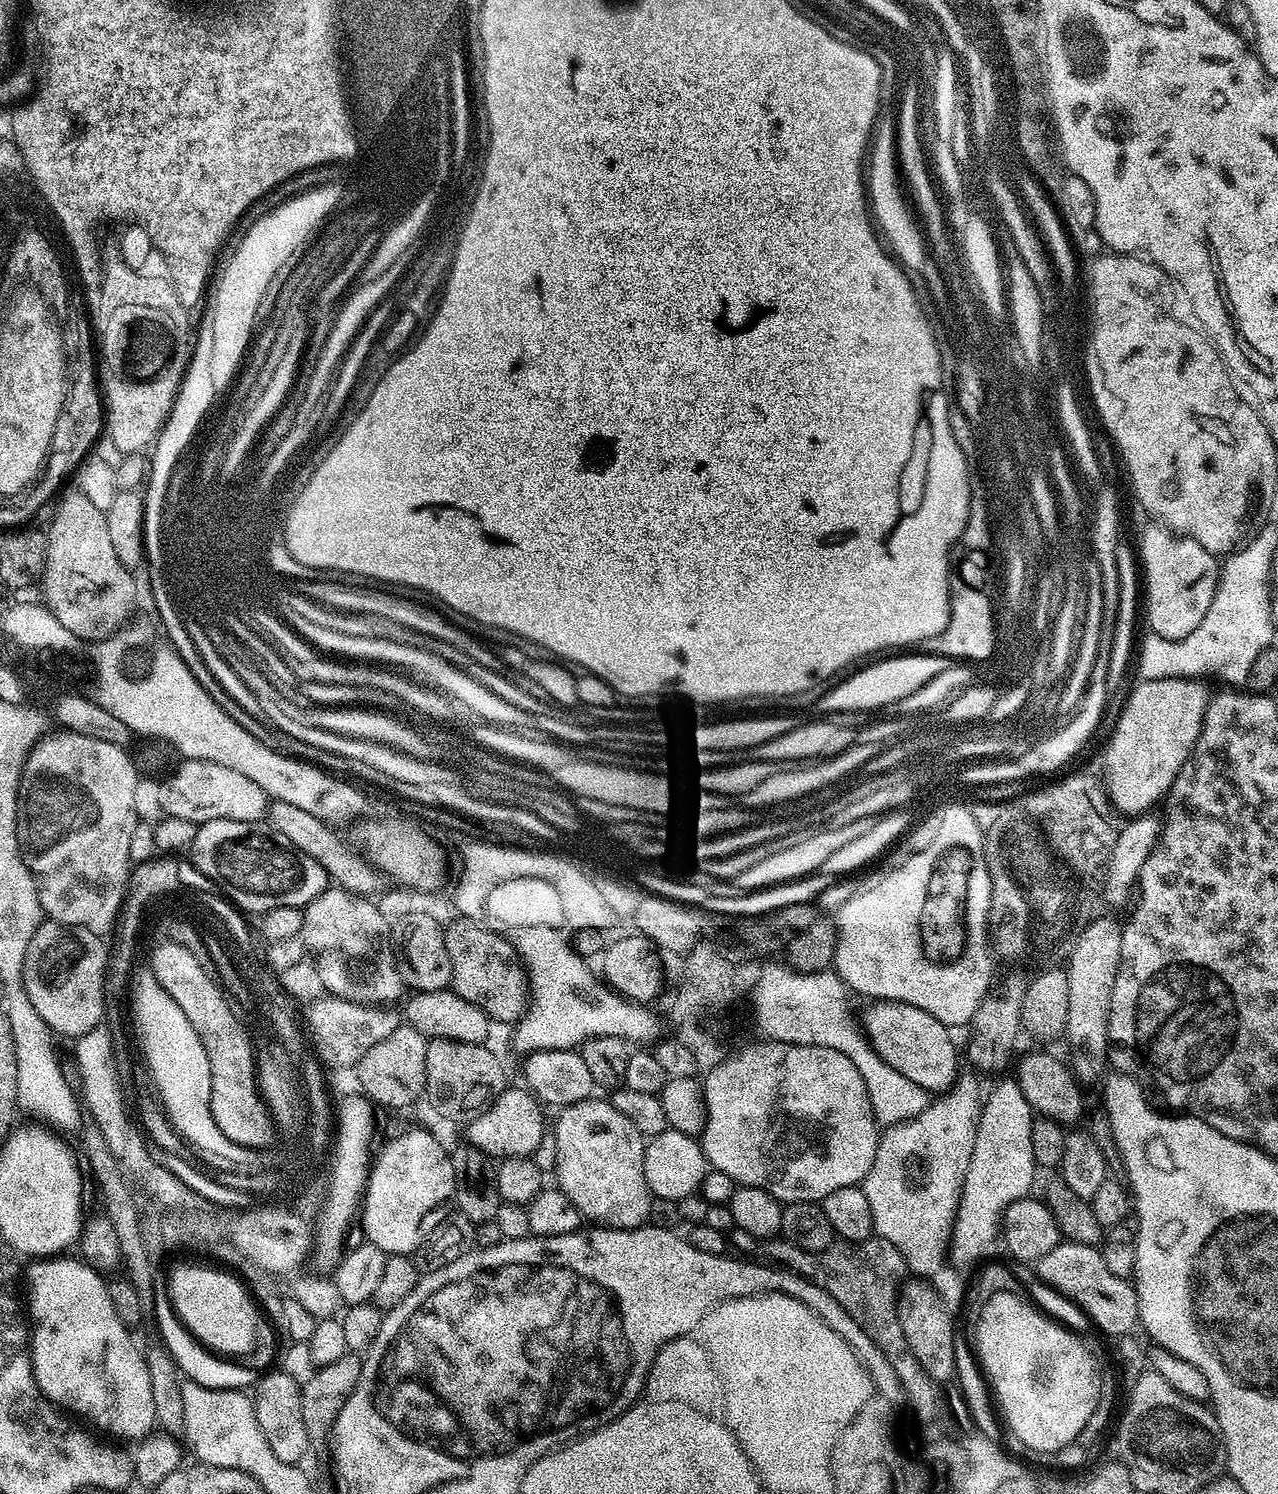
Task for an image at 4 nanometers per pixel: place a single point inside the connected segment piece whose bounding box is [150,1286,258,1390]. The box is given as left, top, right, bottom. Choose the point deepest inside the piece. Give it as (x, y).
(200, 1365)

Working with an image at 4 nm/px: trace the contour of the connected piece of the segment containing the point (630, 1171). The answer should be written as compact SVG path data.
M589 1098L572 1104L568 1108L559 1109L556 1120L556 1171L554 1173L555 1187L564 1192L580 1212L585 1221L595 1222L605 1228L638 1228L652 1212L654 1197L648 1189L644 1173L645 1137L626 1118L626 1114L618 1114L614 1106L607 1100Z

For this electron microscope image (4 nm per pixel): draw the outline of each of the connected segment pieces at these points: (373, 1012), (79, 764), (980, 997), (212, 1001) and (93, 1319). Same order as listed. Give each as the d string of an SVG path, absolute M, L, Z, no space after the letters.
M327 994L321 1000L315 1000L312 1004L307 1005L306 1012L308 1012L308 1028L306 1024L306 1032L309 1037L312 1035L312 1044L316 1047L317 1052L315 1052L315 1055L329 1069L331 1069L330 1067L355 1069L356 1063L364 1057L366 1050L370 1050L373 1046L378 1046L378 1042L382 1042L382 1038L394 1034L394 1030L401 1027L402 1024L401 1017L397 1013L396 1017L392 1010L383 1010L378 1006L354 1004L349 1000L343 1000L337 996Z
M52 730L45 731L44 735L40 737L35 746L30 750L30 754L26 758L26 762L22 766L22 774L20 775L20 785L18 786L18 802L16 803L16 833L18 834L18 846L20 847L20 853L22 858L26 862L26 866L32 872L32 875L36 877L36 889L38 890L38 898L40 899L41 913L49 920L57 920L59 924L72 924L76 928L85 928L90 930L95 936L104 938L107 937L107 932L111 933L113 929L117 927L117 917L120 915L121 904L124 900L125 892L128 888L128 879L130 873L130 843L128 843L129 837L132 835L132 825L138 818L138 812L136 812L136 772L138 776L138 764L131 760L127 756L125 749L119 744L114 742L101 742L98 738L86 738L86 734L74 734L67 730L59 730L60 732L52 732Z
M951 811L940 813L932 841L921 852L914 853L905 864L895 865L888 876L877 879L873 888L865 887L835 910L836 952L831 962L845 989L872 996L868 998L873 1001L901 1000L918 1006L918 1010L934 1014L938 1022L949 1026L967 1025L994 984L993 957L985 943L992 883L984 861L982 828L972 820L952 817Z
M159 948L150 953L150 967L154 978L178 1002L182 1014L186 1014L190 1026L198 1034L202 1046L206 1050L206 1058L210 1066L210 1110L214 1122L222 1133L230 1138L230 1142L240 1144L244 1148L255 1148L267 1131L268 1124L260 1109L258 1097L249 1086L252 1071L252 1060L248 1056L248 1044L244 1044L244 1032L236 1028L236 1020L228 1016L228 1008L224 1008L224 1000L220 1000L220 992L212 988L212 980L200 972L200 964L184 952L184 948Z
M68 1258L37 1259L33 1263L36 1265L26 1272L26 1284L32 1287L30 1347L36 1381L53 1404L69 1413L77 1412L72 1413L77 1417L85 1416L93 1420L101 1428L101 1433L109 1432L112 1436L139 1442L153 1431L157 1423L149 1361L132 1341L128 1333L131 1332L129 1325L116 1317L105 1277L84 1263L83 1259L64 1259Z

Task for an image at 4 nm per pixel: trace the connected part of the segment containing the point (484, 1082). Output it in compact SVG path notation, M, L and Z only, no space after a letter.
M429 1040L426 1050L426 1100L444 1120L467 1122L480 1115L506 1087L504 1068L487 1043Z

